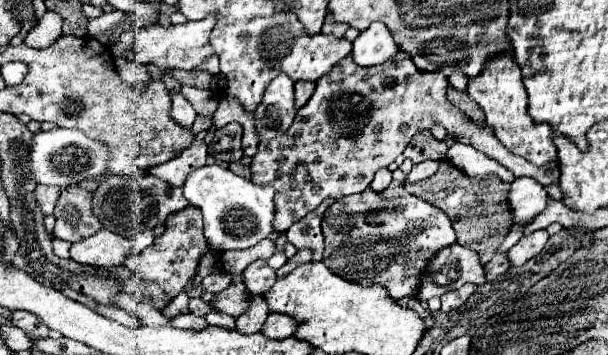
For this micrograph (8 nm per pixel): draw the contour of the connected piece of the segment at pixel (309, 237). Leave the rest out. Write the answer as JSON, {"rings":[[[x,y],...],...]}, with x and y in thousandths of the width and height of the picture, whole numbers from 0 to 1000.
{"rings":[[[544,558],[531,563],[518,592],[512,592],[512,603],[505,603],[498,620],[485,625],[475,648],[472,648],[472,670],[485,699],[505,699],[515,704],[515,738],[528,738],[531,732],[531,704],[535,704],[535,682],[531,682],[531,654],[528,654],[528,614],[535,603],[535,592],[548,575]]]}

